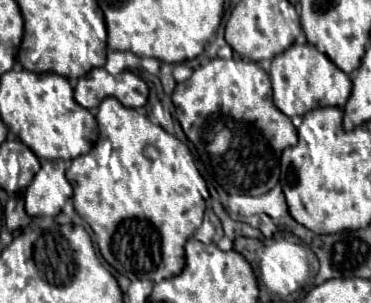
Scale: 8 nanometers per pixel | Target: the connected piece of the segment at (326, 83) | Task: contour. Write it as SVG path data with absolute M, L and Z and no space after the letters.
M293 44L283 54L275 56L269 76L273 82L273 102L289 118L297 114L303 116L321 106L343 108L351 94L351 78L311 44Z

